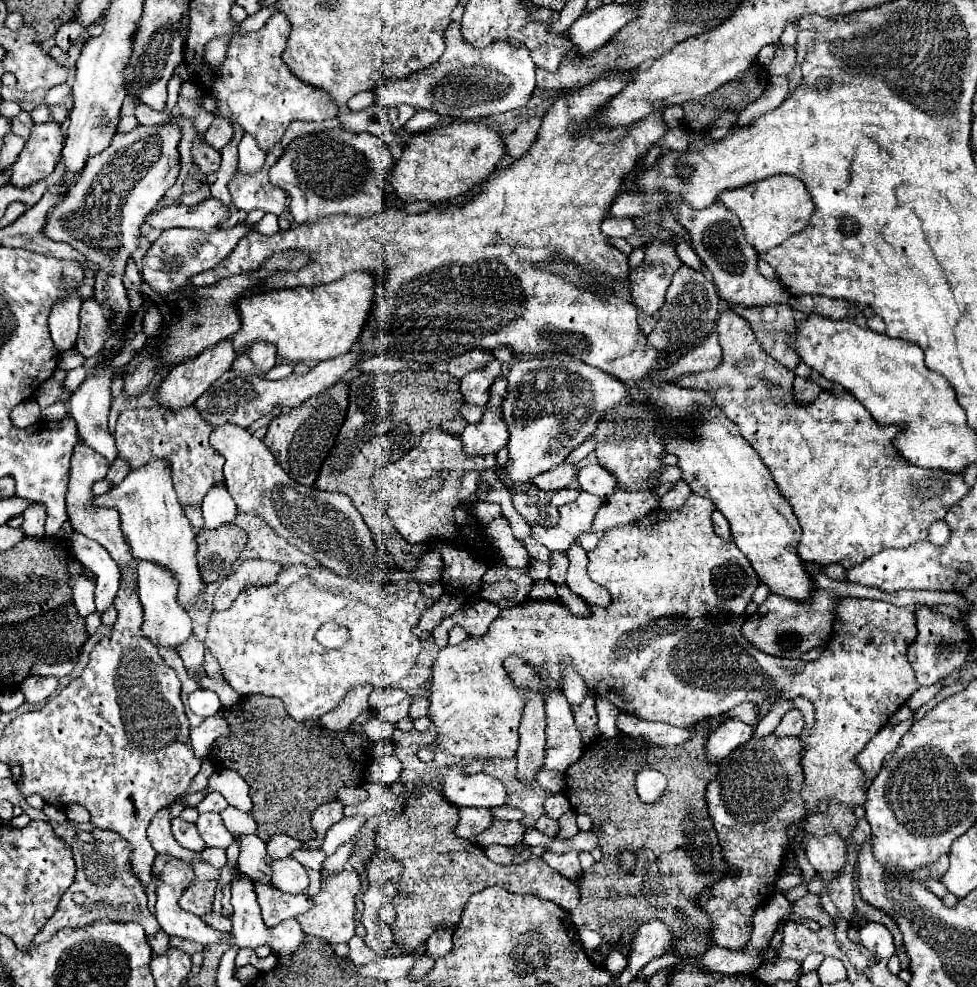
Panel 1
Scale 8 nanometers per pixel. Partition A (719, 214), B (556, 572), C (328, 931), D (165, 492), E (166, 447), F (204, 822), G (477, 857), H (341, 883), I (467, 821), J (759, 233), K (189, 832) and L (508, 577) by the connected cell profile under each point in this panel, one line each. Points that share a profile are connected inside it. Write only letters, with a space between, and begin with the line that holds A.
A
B
C H
D
E
F
G
I
J
K
L

